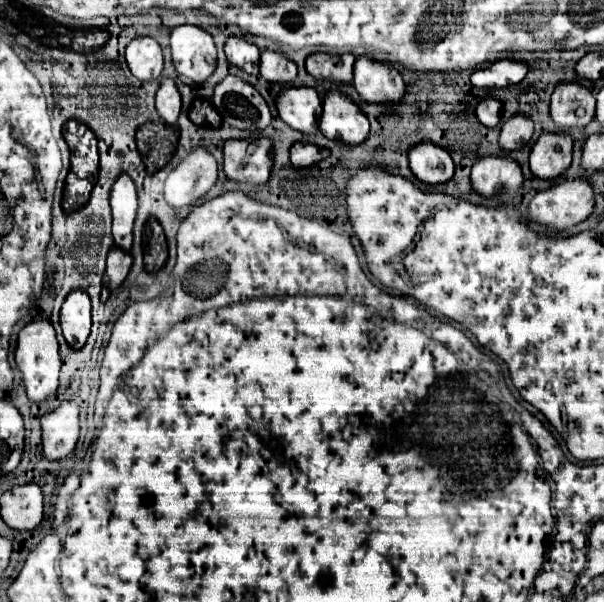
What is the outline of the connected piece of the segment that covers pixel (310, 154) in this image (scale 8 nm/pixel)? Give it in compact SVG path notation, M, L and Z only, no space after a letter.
M296 142L292 148L290 148L290 162L294 168L308 168L320 160L326 158L328 152L316 148L314 144L300 144Z

